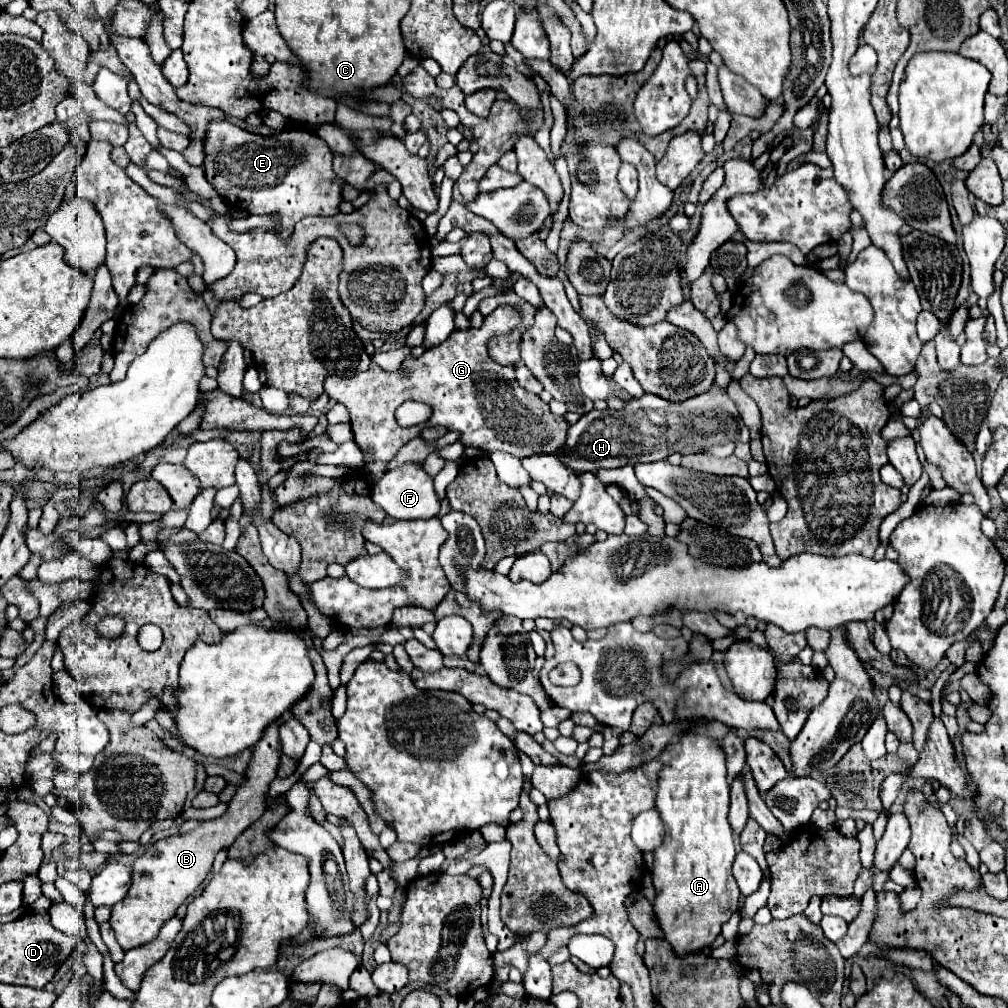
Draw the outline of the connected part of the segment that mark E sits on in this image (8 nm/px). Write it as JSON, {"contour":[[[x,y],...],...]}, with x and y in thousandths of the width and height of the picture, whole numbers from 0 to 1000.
{"contour":[[[224,118],[206,122],[202,134],[202,172],[206,182],[226,201],[244,207],[248,213],[274,213],[280,227],[306,213],[333,213],[339,199],[337,188],[343,184],[329,170],[327,146],[313,132],[290,126],[260,136]]]}

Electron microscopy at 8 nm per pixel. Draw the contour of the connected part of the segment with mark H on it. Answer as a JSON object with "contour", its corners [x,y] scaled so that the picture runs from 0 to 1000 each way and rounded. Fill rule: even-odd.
{"contour":[[[708,382],[702,390],[687,394],[677,400],[667,400],[651,392],[637,392],[625,396],[615,408],[587,406],[571,422],[563,426],[562,443],[554,449],[556,457],[571,465],[571,469],[607,465],[643,457],[661,455],[667,449],[704,449],[708,453],[726,451],[730,439],[744,438],[744,428],[738,422],[730,402],[724,398],[720,386]],[[643,414],[657,414],[657,424],[645,422]],[[631,418],[641,418],[641,430],[635,430]]]}

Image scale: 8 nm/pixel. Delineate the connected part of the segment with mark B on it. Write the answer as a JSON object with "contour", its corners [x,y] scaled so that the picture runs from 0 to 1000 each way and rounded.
{"contour":[[[278,711],[262,723],[258,735],[250,745],[250,753],[242,765],[242,777],[234,781],[234,787],[228,793],[226,803],[220,811],[202,814],[187,826],[177,826],[177,828],[167,828],[157,832],[145,842],[143,848],[139,848],[133,854],[131,878],[127,882],[127,888],[111,900],[111,910],[109,910],[109,918],[123,943],[153,934],[153,930],[159,926],[159,920],[167,912],[171,912],[171,908],[175,908],[175,902],[202,876],[204,868],[210,862],[210,854],[214,846],[220,842],[226,842],[234,834],[234,830],[264,805],[266,781],[272,775],[278,759],[280,739],[278,739],[276,723],[282,719],[282,715],[284,711]]]}

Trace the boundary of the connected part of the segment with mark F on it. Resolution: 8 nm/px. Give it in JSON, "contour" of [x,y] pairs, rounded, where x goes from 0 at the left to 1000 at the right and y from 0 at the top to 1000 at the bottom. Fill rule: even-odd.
{"contour":[[[403,459],[399,463],[393,463],[371,481],[369,485],[369,497],[373,497],[389,515],[395,517],[411,517],[411,515],[429,515],[437,509],[437,497],[431,487],[429,475],[423,471],[423,467],[417,461]]]}

